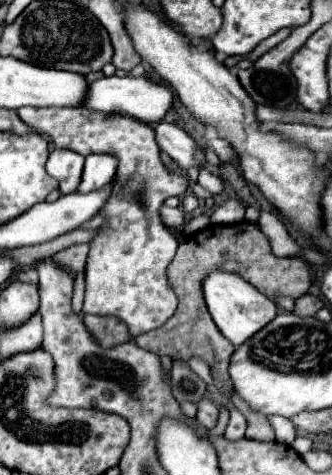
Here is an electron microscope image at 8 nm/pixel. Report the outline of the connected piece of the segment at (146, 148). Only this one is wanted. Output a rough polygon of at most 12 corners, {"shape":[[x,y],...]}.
{"shape":[[19,108],[81,156],[119,158],[91,240],[83,314],[133,340],[177,308],[177,238],[159,218],[189,182],[153,128],[89,108]]}

